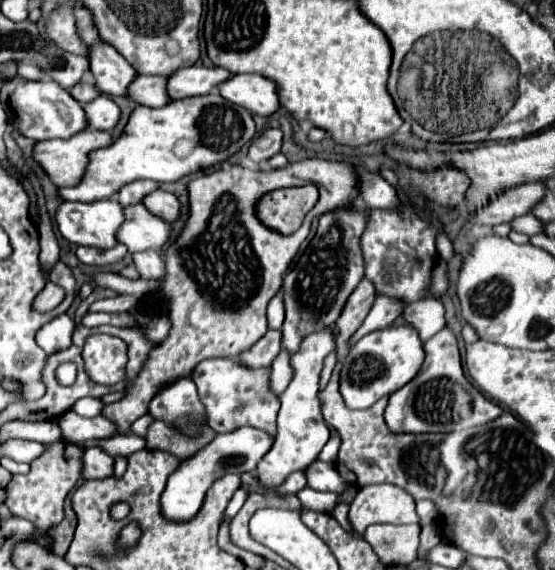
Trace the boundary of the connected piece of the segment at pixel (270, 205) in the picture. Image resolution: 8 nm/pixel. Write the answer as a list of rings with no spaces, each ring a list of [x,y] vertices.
[[[313,184],[301,188],[281,188],[273,190],[257,202],[257,218],[267,228],[273,228],[281,234],[293,234],[305,214],[317,202],[317,188]]]

